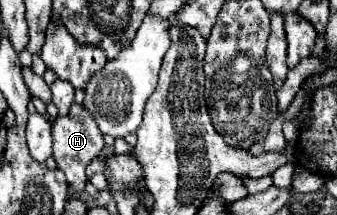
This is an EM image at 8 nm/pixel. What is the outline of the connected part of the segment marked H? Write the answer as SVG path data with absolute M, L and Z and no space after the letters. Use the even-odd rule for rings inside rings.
M74 102L66 116L58 116L54 120L54 124L52 124L52 138L54 138L54 160L58 162L58 168L64 170L70 188L74 188L76 192L82 192L84 184L86 184L84 170L100 154L100 150L104 148L102 134L98 130L96 122L92 120L92 114L84 106Z

